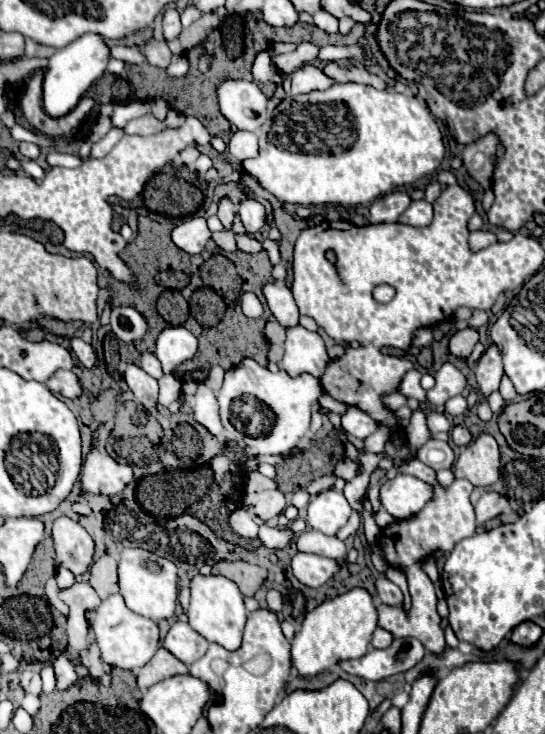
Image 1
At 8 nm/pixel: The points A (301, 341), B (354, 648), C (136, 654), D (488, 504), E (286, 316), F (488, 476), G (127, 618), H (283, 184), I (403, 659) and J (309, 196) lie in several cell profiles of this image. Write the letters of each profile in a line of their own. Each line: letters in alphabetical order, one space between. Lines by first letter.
A
B
C G
D
E
F
H J
I

